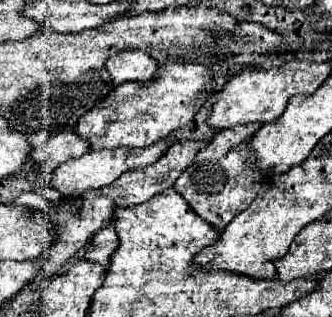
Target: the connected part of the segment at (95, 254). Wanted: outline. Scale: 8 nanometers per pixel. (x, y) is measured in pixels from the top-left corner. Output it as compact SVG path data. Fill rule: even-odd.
M104 227L92 237L84 259L100 263L104 269L108 269L110 267L110 255L116 251L116 247L118 247L118 235L116 235L114 227Z

